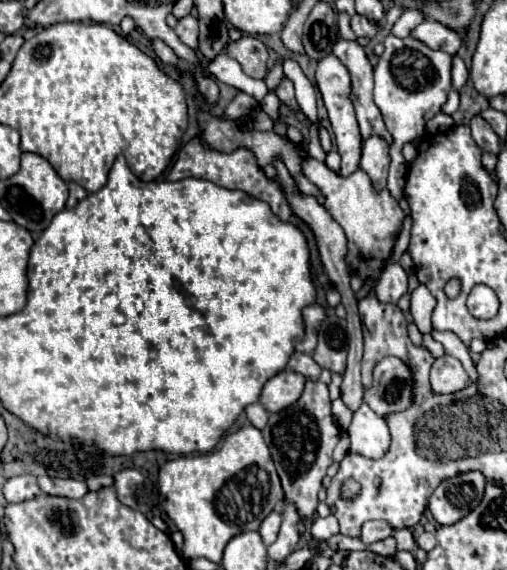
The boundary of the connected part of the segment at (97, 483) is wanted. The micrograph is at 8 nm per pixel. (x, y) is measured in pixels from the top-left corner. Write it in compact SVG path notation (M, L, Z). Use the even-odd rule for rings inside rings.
M95 475L95 477L87 479L87 485L89 485L91 491L99 491L99 489L103 489L103 487L113 485L113 477L109 477L109 475Z

